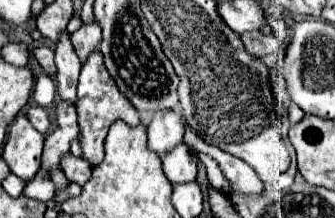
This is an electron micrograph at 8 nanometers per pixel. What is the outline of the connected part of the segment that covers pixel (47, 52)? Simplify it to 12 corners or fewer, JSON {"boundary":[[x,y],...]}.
{"boundary":[[47,46],[35,50],[35,58],[43,70],[55,78],[55,52]]}

